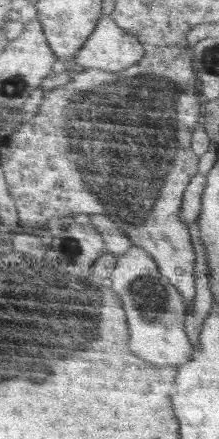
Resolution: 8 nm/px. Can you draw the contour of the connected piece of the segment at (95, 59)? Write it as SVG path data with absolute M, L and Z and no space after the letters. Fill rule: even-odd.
M104 16L98 29L79 52L77 61L83 69L97 67L105 71L123 71L137 65L143 57L143 43L125 29L121 29L115 19Z

